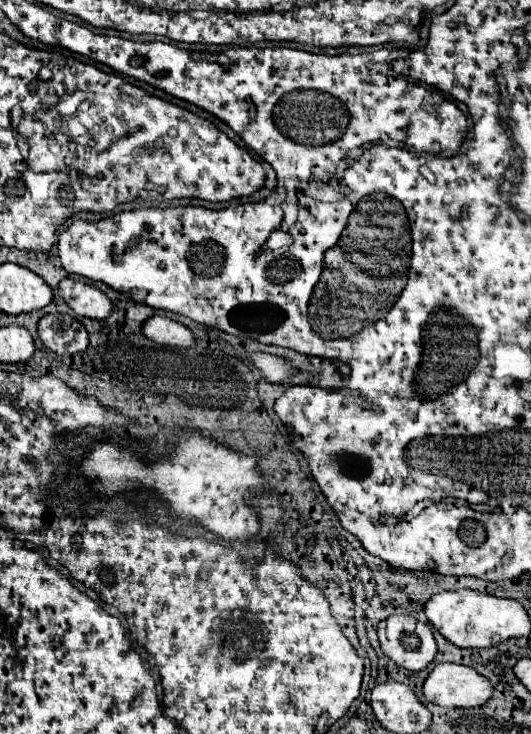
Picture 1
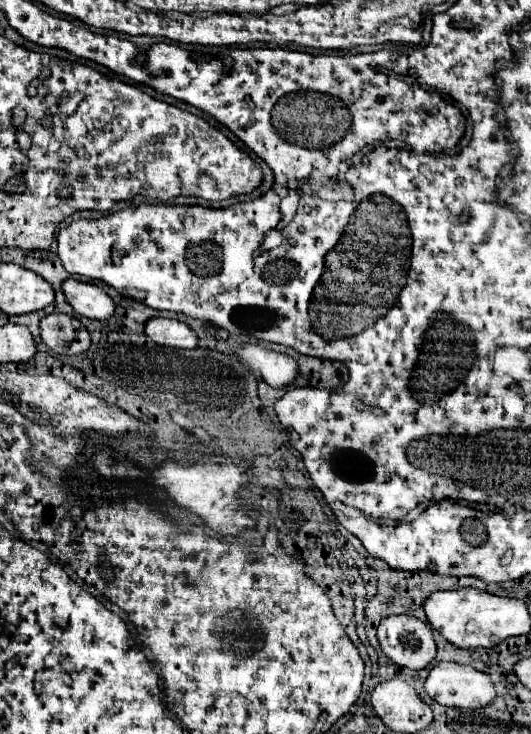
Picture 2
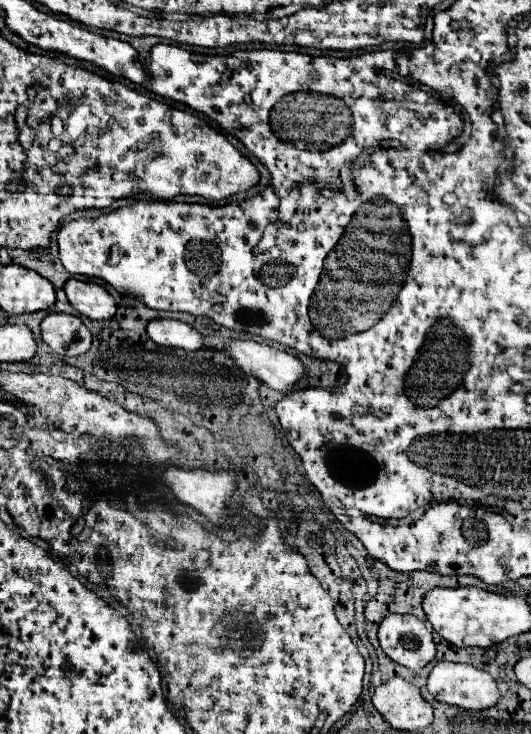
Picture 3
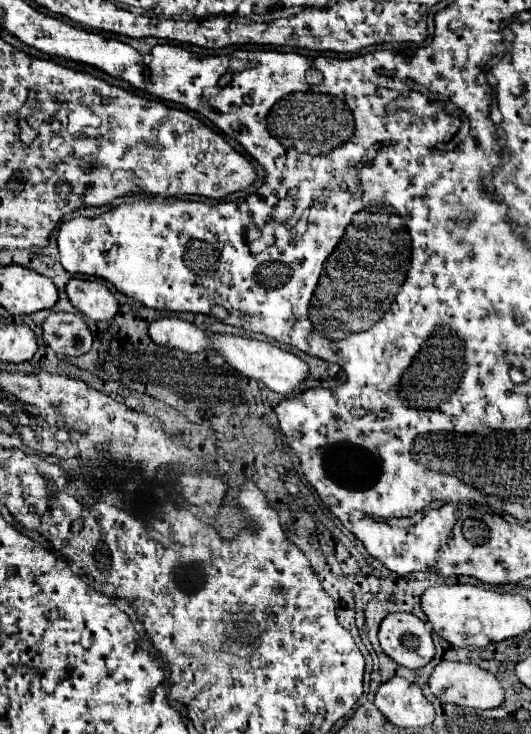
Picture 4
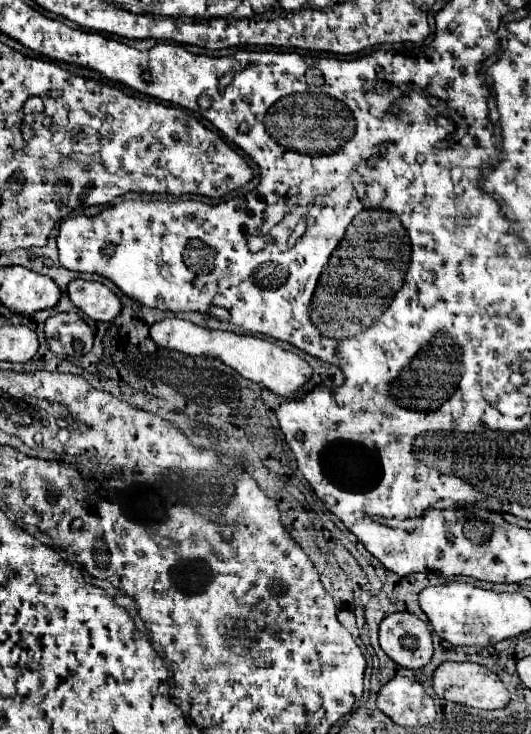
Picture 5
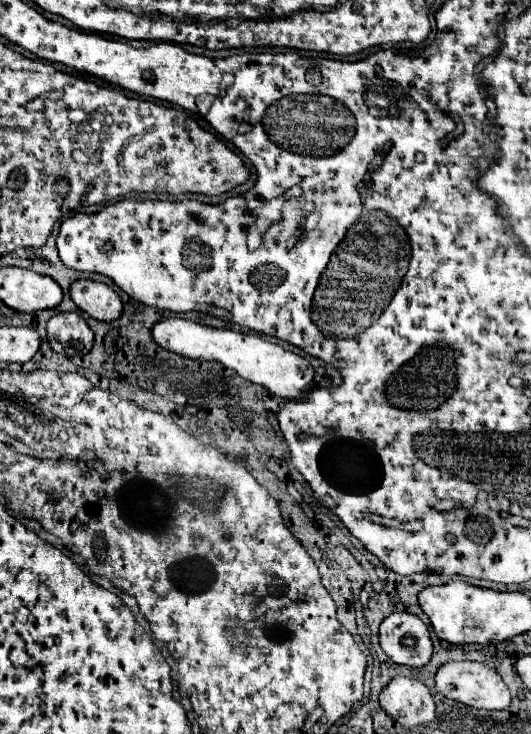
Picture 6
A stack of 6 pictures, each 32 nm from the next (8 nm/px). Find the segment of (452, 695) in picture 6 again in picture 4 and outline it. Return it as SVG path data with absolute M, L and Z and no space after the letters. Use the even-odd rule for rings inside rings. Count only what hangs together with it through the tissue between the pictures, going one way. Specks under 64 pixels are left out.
M440 662L434 672L430 674L428 680L430 692L448 704L458 704L458 706L468 706L468 708L498 708L504 702L504 692L494 674L488 670L478 668L476 664L460 664L460 662Z

